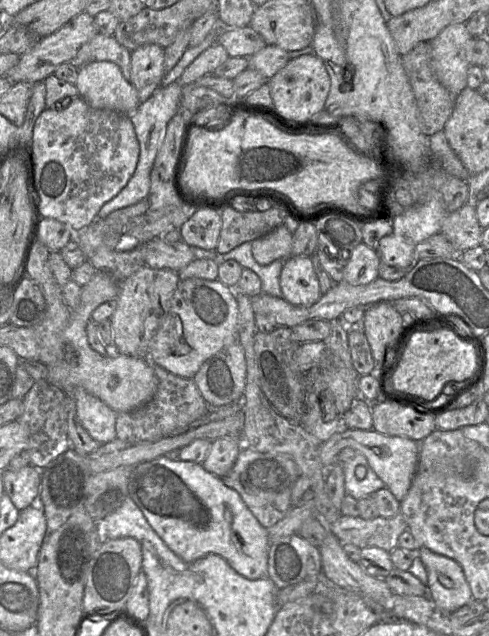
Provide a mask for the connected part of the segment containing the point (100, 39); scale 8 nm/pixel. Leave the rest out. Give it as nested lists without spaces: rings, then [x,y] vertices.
[[[96,33],[78,50],[72,61],[78,68],[95,61],[111,61],[119,66],[122,74],[131,80],[132,52],[121,45],[113,36]]]

